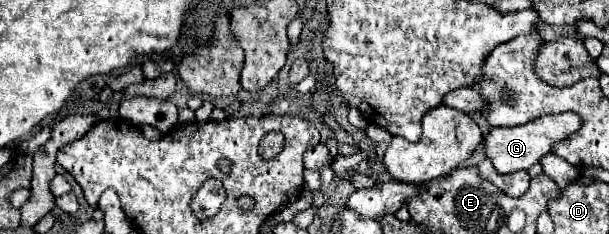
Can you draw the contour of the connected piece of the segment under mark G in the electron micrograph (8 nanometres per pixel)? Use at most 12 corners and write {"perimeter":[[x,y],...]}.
{"perimeter":[[573,112],[493,128],[485,152],[499,174],[529,170],[581,128]]}

